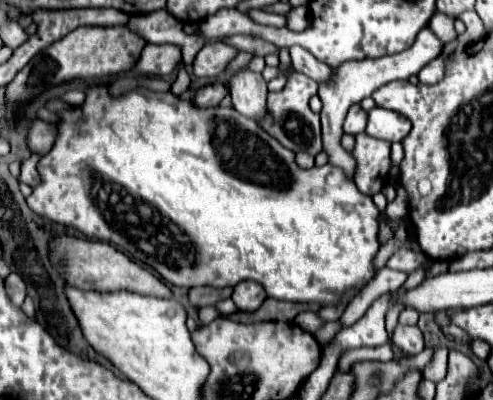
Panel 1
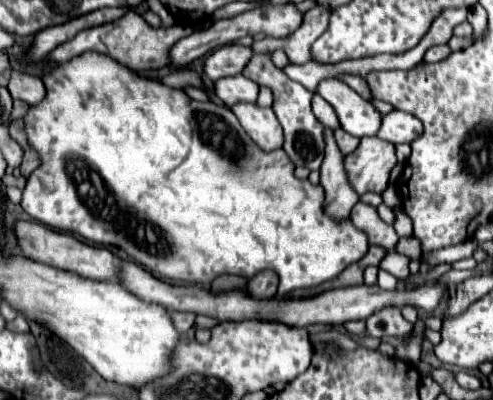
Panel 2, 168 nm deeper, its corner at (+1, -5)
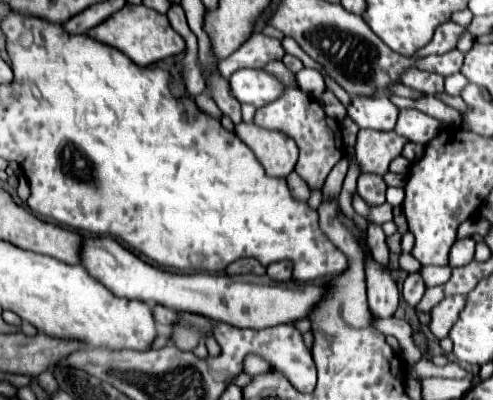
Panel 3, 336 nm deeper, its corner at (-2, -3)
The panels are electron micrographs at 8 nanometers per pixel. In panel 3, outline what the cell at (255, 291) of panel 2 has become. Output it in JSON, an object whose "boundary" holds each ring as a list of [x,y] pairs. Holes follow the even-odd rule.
{"boundary":[[[280,260],[280,262],[270,264],[268,266],[268,276],[272,280],[278,280],[278,282],[290,280],[292,278],[292,262],[290,260]]]}

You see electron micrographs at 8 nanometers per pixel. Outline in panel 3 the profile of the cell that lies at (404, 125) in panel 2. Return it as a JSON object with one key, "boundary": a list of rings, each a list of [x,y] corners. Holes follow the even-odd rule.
{"boundary":[[[400,110],[400,118],[396,124],[396,132],[410,142],[428,144],[438,130],[442,128],[442,122],[420,112],[420,110]]]}

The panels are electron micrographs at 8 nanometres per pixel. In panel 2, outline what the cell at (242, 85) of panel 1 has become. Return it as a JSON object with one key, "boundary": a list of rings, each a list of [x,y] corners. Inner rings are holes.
{"boundary":[[[239,102],[239,104],[231,106],[231,110],[239,118],[245,132],[249,132],[249,136],[263,150],[281,148],[283,132],[281,132],[281,124],[277,122],[277,116],[271,108],[263,108],[257,102]]]}

